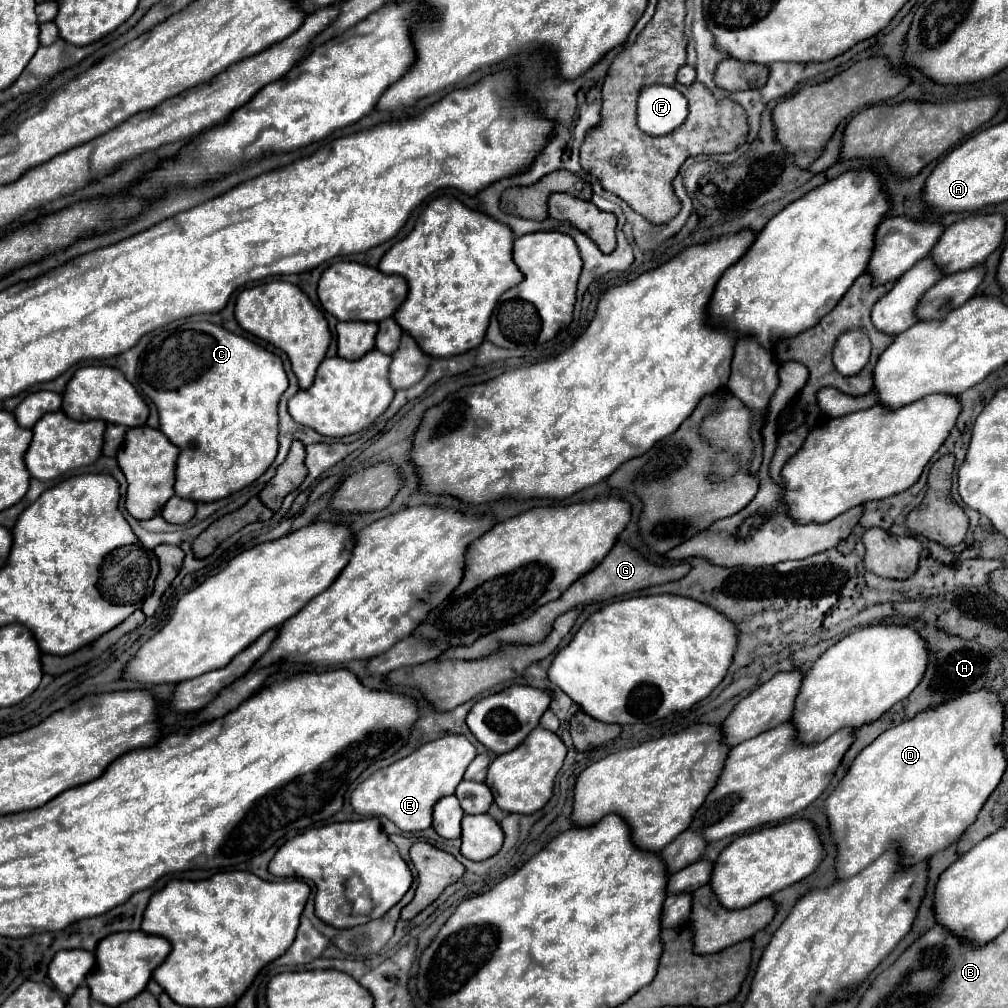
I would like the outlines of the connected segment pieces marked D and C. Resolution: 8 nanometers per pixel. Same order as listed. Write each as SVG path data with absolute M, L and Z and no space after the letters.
M976 689L918 713L916 717L884 731L864 747L846 777L826 799L830 831L838 845L838 879L862 871L890 845L900 849L904 865L912 865L930 859L936 851L954 843L976 819L980 807L1004 775L1006 755L1002 747L1002 731L1004 703L1000 701L1000 695L992 689Z
M196 321L178 327L166 339L150 343L140 355L136 369L140 391L156 405L160 413L160 431L180 447L176 461L174 491L194 503L212 503L224 499L252 481L256 481L278 453L278 401L288 387L282 359L244 337L238 337L218 325Z

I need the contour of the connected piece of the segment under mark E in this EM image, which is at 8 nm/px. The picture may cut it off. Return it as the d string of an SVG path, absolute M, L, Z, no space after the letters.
M440 737L414 749L408 757L378 769L352 793L352 807L360 815L388 817L402 831L422 831L432 825L432 809L444 795L454 795L468 763L476 757L474 745L466 737Z

